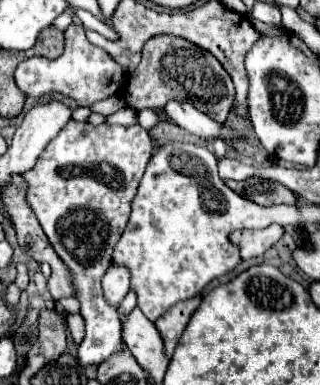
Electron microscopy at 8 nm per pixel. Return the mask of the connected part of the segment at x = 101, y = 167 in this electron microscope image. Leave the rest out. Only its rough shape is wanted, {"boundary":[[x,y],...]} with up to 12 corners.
{"boundary":[[72,119],[22,173],[72,275],[84,367],[124,351],[100,281],[150,157]]}

